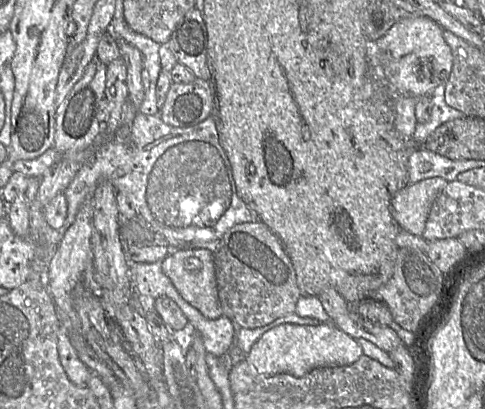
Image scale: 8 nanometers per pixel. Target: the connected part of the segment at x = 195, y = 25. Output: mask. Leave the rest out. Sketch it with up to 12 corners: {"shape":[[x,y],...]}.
{"shape":[[193,8],[169,45],[197,80],[210,80],[203,11]]}

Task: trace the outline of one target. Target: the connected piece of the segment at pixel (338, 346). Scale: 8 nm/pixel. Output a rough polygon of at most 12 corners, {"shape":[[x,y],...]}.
{"shape":[[333,321],[283,324],[246,356],[269,377],[354,363],[357,341]]}

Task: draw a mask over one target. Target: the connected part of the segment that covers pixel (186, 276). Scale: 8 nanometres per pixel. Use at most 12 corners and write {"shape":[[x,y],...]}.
{"shape":[[173,249],[163,273],[205,318],[223,315],[213,253]]}

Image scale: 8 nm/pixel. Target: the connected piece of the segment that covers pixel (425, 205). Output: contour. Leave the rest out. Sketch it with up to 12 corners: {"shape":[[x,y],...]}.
{"shape":[[448,181],[408,184],[391,201],[401,230],[422,236]]}

